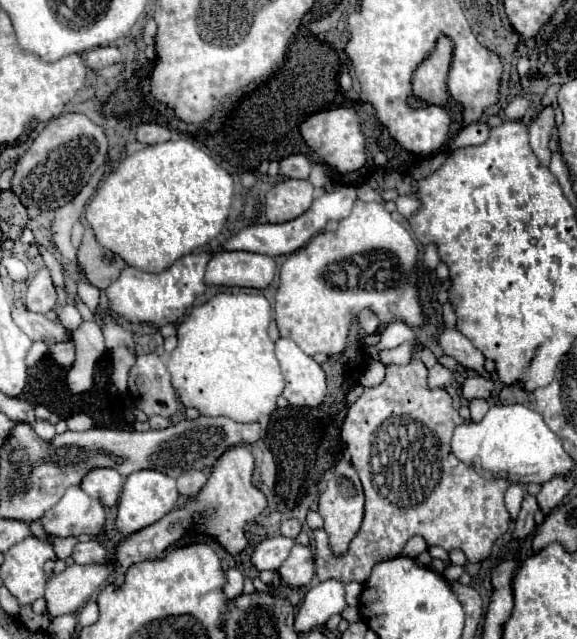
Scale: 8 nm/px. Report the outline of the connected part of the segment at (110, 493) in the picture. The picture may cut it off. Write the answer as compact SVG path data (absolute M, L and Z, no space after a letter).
M95 468L83 478L81 488L89 496L101 500L103 506L111 508L119 500L119 492L123 488L123 482L125 482L125 478L119 476L117 470L113 470L113 468Z

